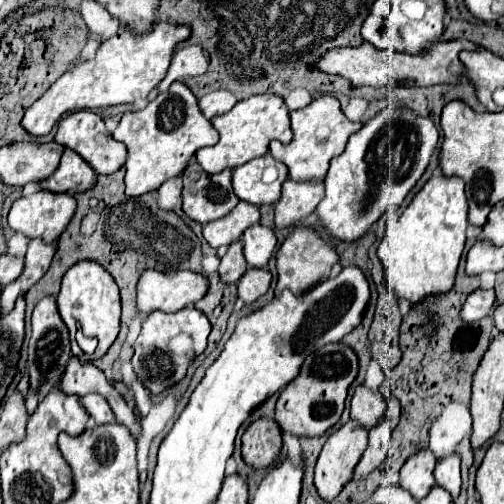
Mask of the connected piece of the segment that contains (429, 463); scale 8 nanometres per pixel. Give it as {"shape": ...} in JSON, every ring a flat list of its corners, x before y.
{"shape":[[428,449,412,455,400,471,400,487,410,491,416,501,424,499,428,495,428,491,436,485,436,481,434,481,436,463,438,463,438,459]]}

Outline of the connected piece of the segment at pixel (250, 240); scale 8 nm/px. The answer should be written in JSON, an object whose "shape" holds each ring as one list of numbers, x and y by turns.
{"shape":[[252,225,244,231,244,257,254,269,268,269,268,261,276,247,276,237,272,229,264,225]]}

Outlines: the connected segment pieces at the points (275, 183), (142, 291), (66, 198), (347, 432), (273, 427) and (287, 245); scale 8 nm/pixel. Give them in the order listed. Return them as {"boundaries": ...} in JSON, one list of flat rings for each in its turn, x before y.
{"boundaries":[[[266,155,236,167,232,175,232,185,234,193,242,201,264,205,264,203,276,203,280,199,280,189,286,179,288,169,284,167,284,163]],[[148,269,138,281,138,311,152,313,160,309,166,313,176,313,202,299,206,289,208,281,200,273,162,273,156,269]],[[42,189,12,203,8,225,10,229,24,233,28,239,40,237,44,243,54,243,64,233,74,213,76,199,70,193,52,193]],[[352,421,328,437,314,473,314,485,322,499,332,501,352,479,352,471,360,461,364,447,368,447,368,431,360,431]],[[270,417,254,421,242,435,242,459,248,467,266,469,276,463,282,449,282,429]],[[296,225,292,233,286,237,278,251,278,285,276,295,280,295,284,289,290,289,294,295,304,295,324,279,328,279,332,265,338,263,336,251,322,241,312,229,304,225]]]}

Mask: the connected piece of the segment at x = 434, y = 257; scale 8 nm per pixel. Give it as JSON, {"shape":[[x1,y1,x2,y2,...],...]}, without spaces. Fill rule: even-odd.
{"shape":[[446,175,430,177,426,185,414,195,412,203,400,215,394,233,384,235,378,247,378,257,386,271,386,281,390,289,396,293,396,297,404,295,410,303,416,303,424,295,448,291,454,285,458,261,466,241,466,229,468,229,468,201,464,195,464,181,460,177,446,177]]}

